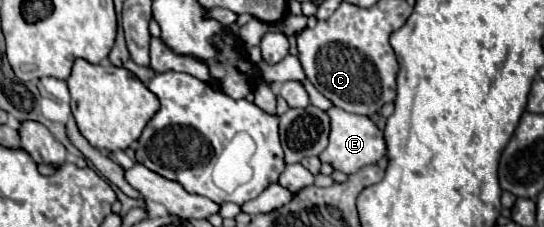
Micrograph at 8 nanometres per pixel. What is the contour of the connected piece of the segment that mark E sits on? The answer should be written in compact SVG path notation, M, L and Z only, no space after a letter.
M331 107L325 111L331 119L331 133L329 133L329 145L319 155L323 163L333 165L333 169L339 169L343 173L355 173L363 165L373 165L385 155L385 139L383 133L377 129L377 125L369 117L359 117L353 113L347 113L339 107Z

